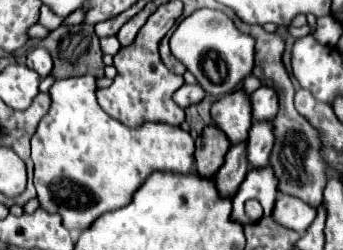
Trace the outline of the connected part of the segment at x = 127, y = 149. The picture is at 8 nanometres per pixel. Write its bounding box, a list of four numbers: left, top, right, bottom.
[32,74,194,230]

